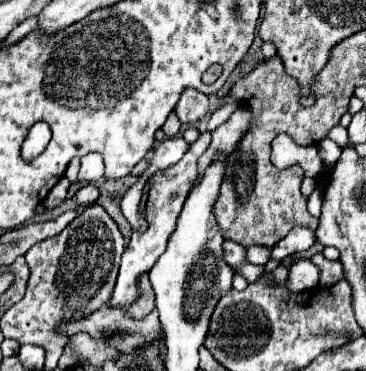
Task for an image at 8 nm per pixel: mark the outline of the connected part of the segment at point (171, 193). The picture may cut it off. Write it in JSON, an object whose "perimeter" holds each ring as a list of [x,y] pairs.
{"perimeter":[[[202,132],[202,136],[188,146],[188,150],[186,150],[186,154],[184,154],[184,158],[180,162],[176,162],[174,166],[166,168],[166,172],[164,170],[154,172],[146,180],[144,192],[142,192],[142,202],[140,202],[140,212],[144,214],[144,220],[148,222],[148,228],[144,232],[138,232],[138,230],[132,232],[130,242],[126,246],[126,252],[122,254],[122,266],[120,266],[118,282],[116,282],[116,288],[114,288],[114,294],[112,294],[110,302],[108,302],[108,306],[128,306],[128,304],[132,304],[138,298],[136,278],[142,272],[148,272],[156,264],[160,254],[164,252],[166,240],[168,240],[168,236],[172,234],[172,230],[176,226],[176,218],[178,218],[180,208],[182,208],[182,204],[186,200],[186,194],[190,192],[190,186],[194,184],[194,180],[197,177],[198,159],[206,152],[206,148],[210,146],[211,138],[210,132]]]}

